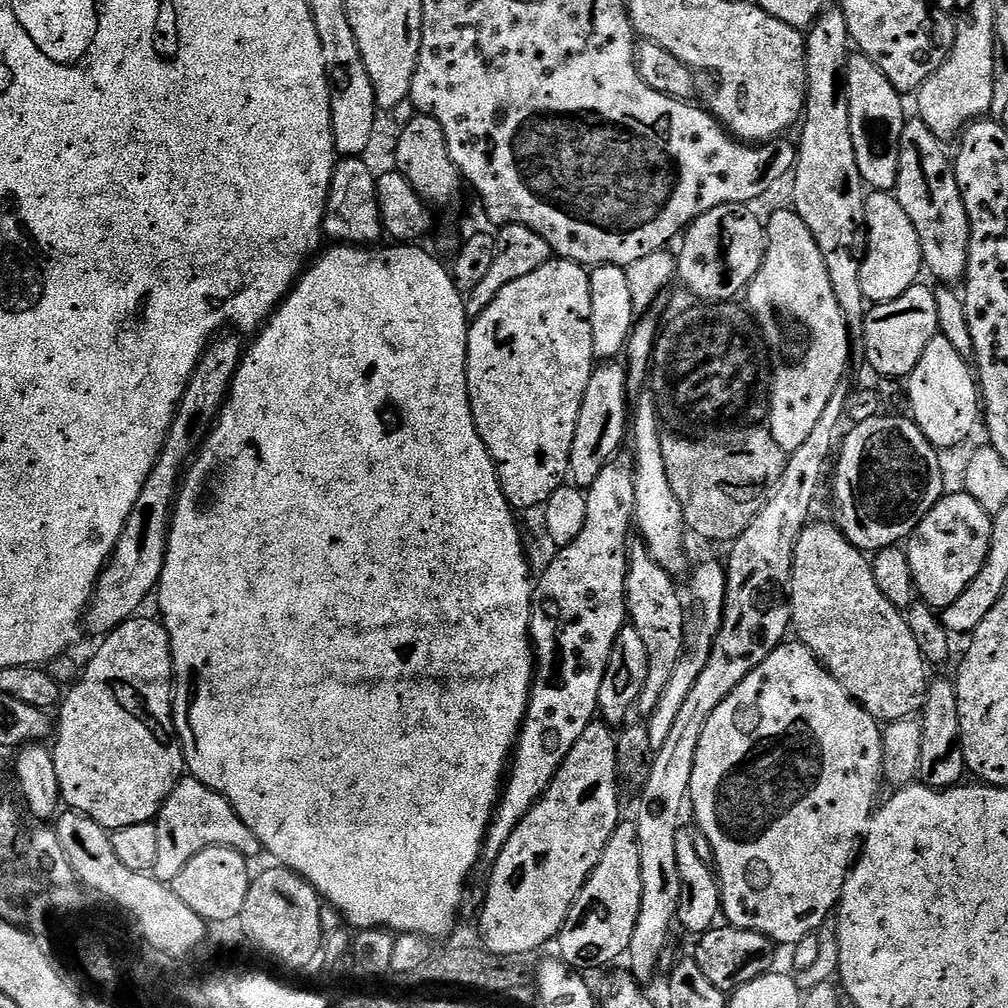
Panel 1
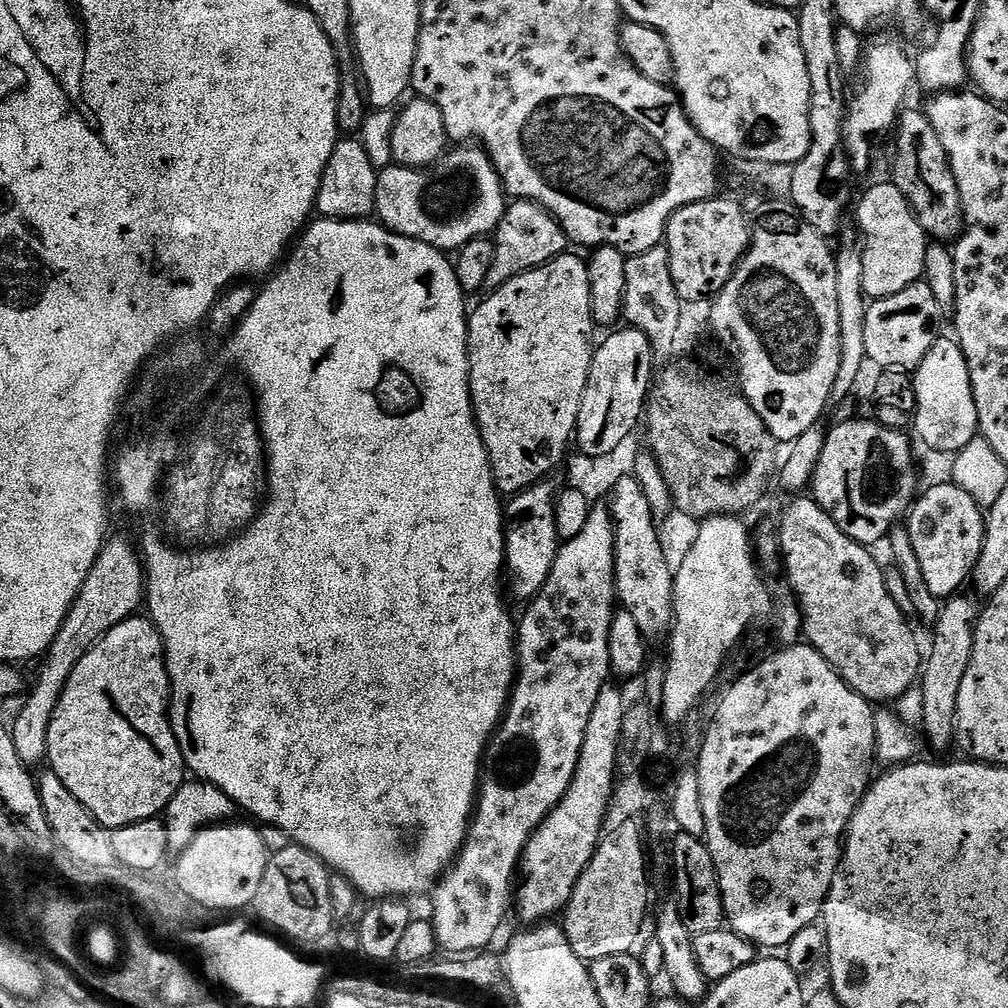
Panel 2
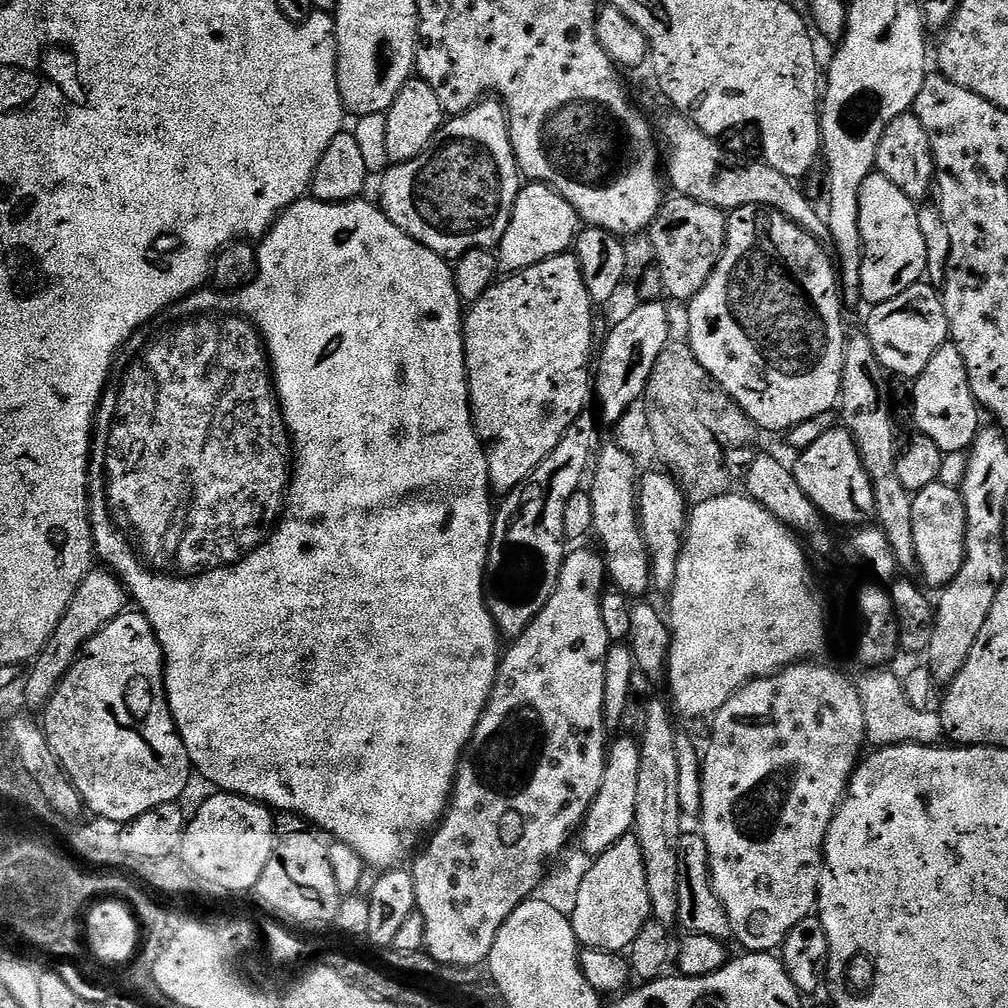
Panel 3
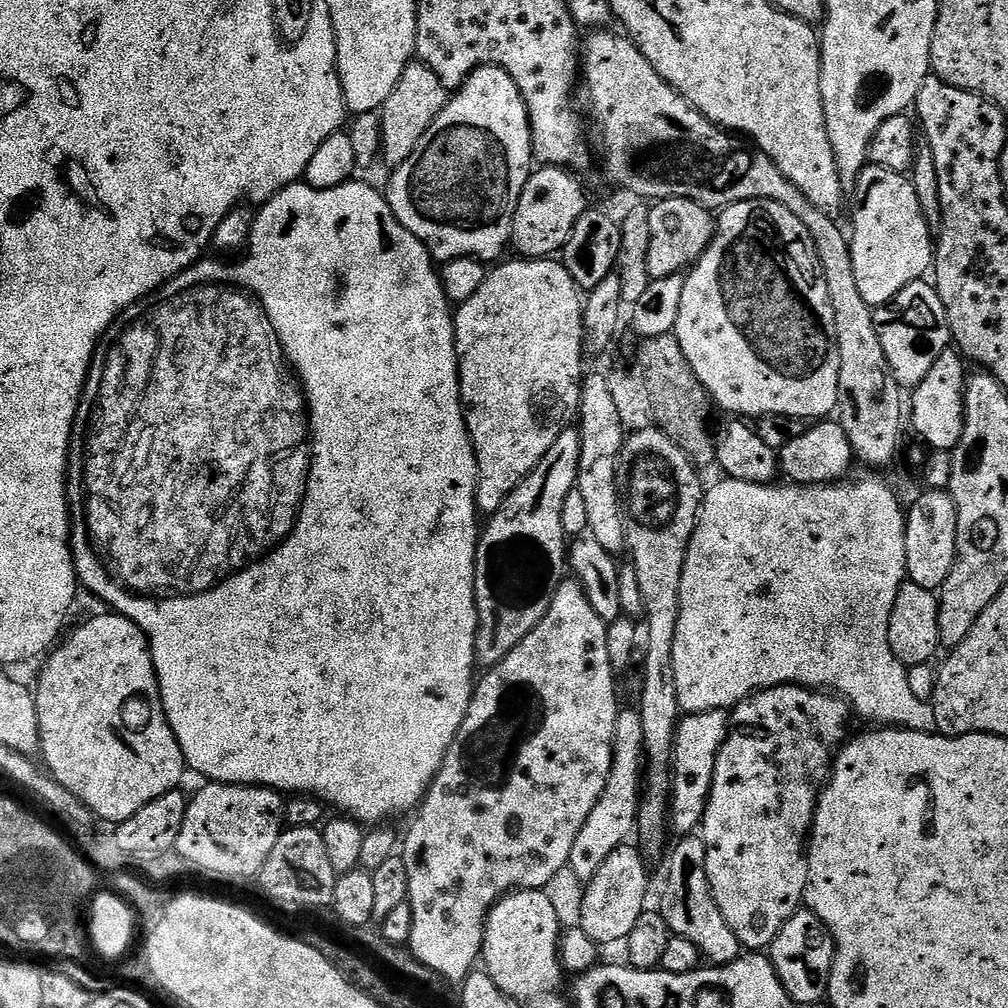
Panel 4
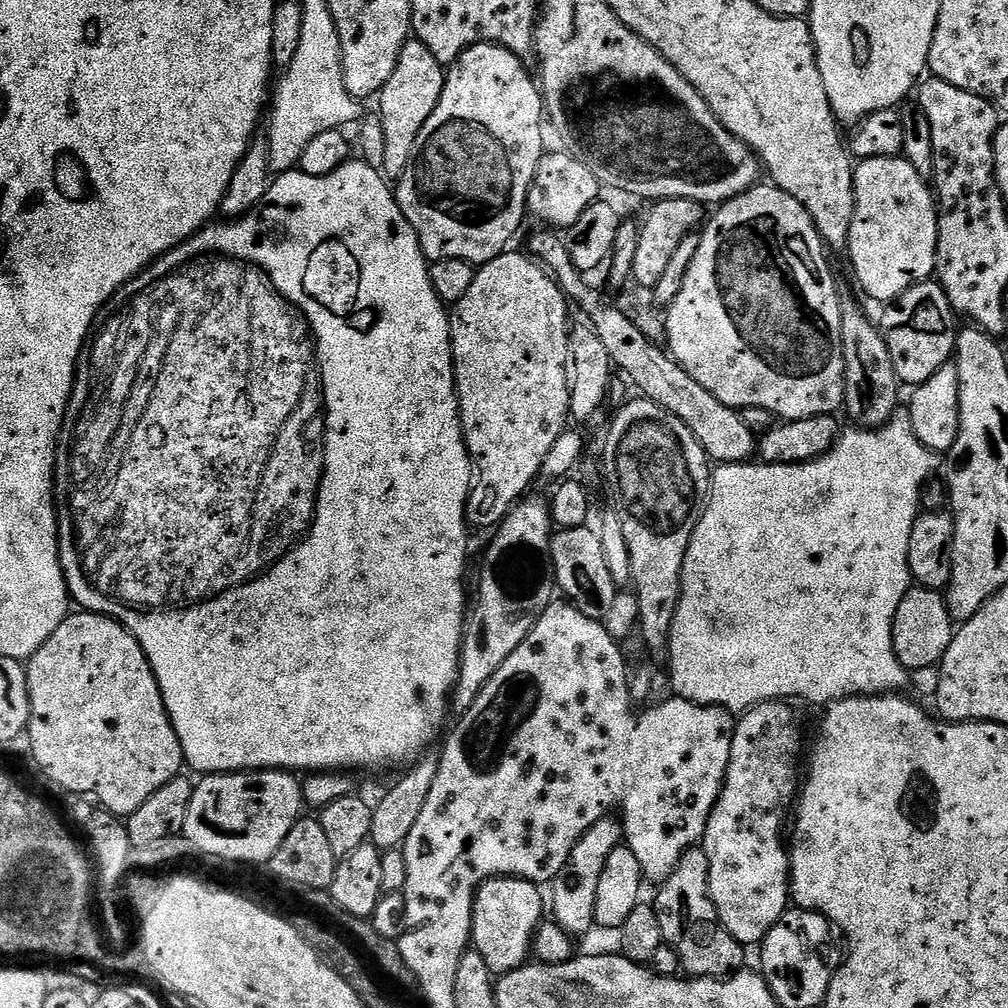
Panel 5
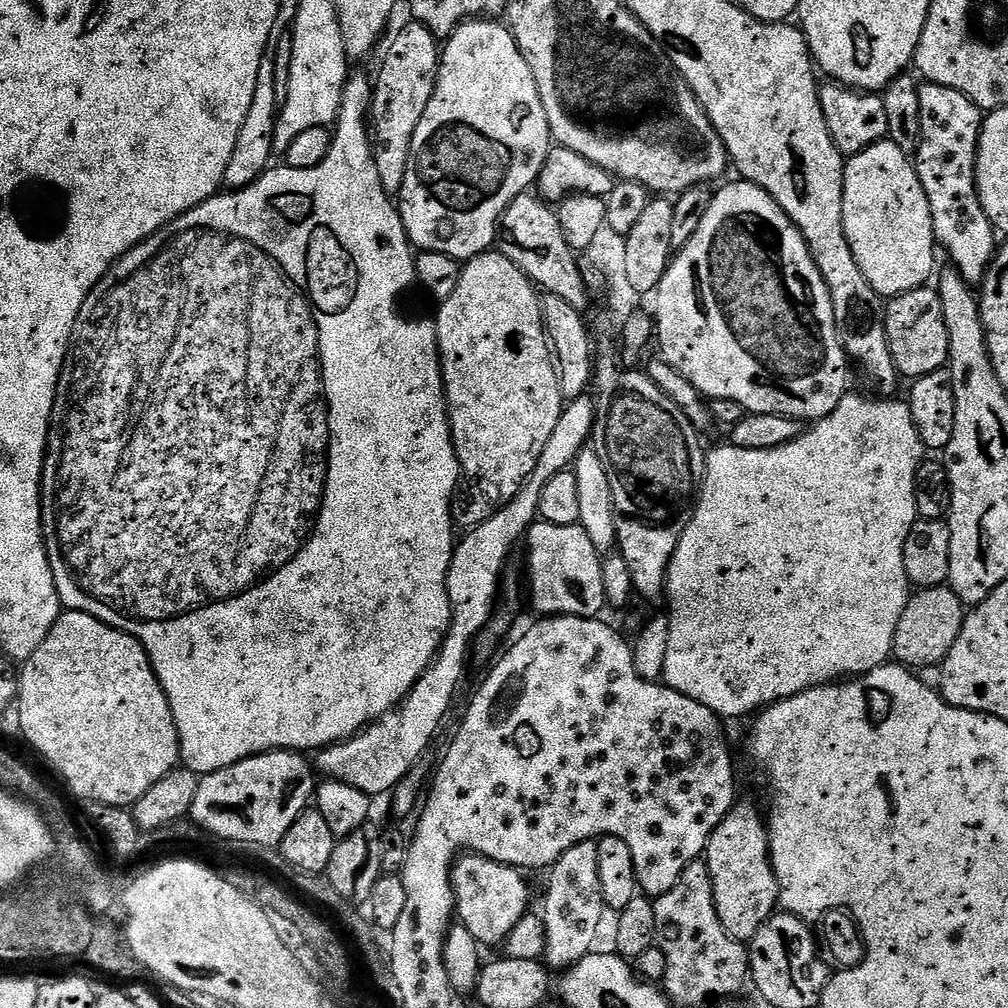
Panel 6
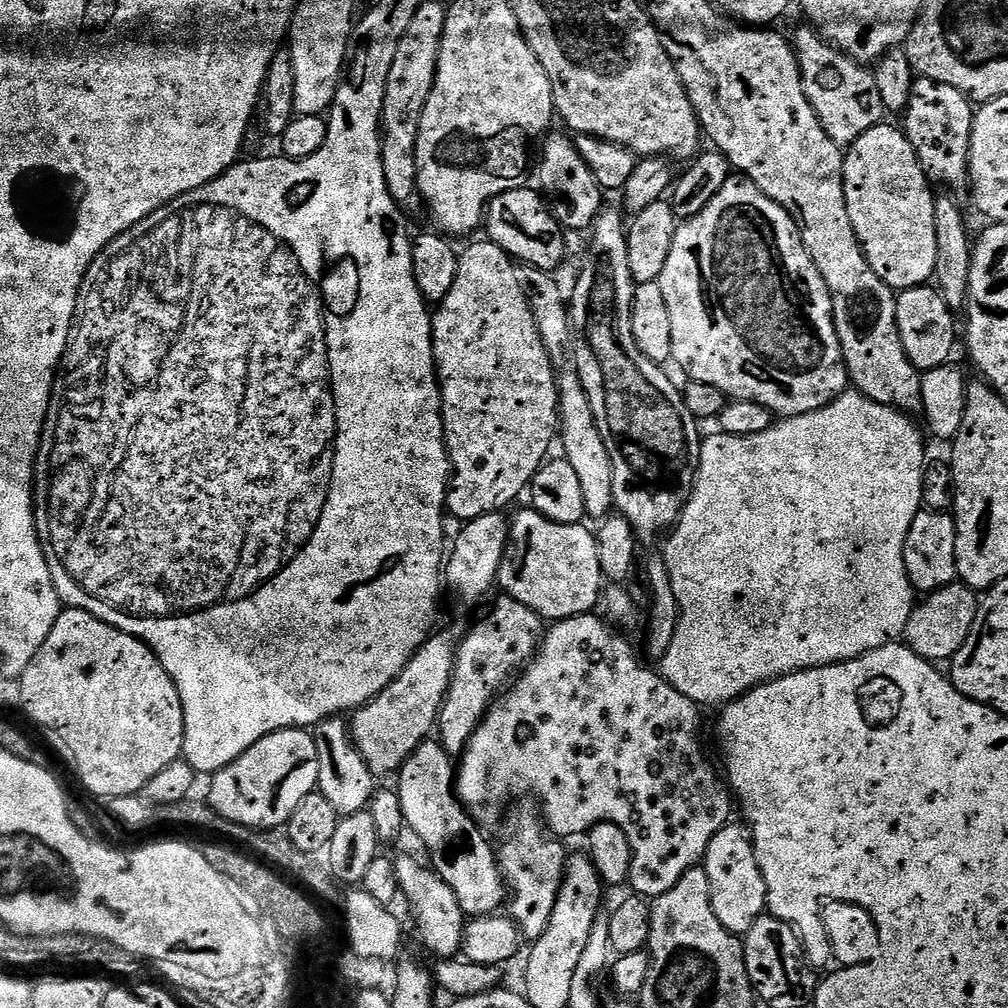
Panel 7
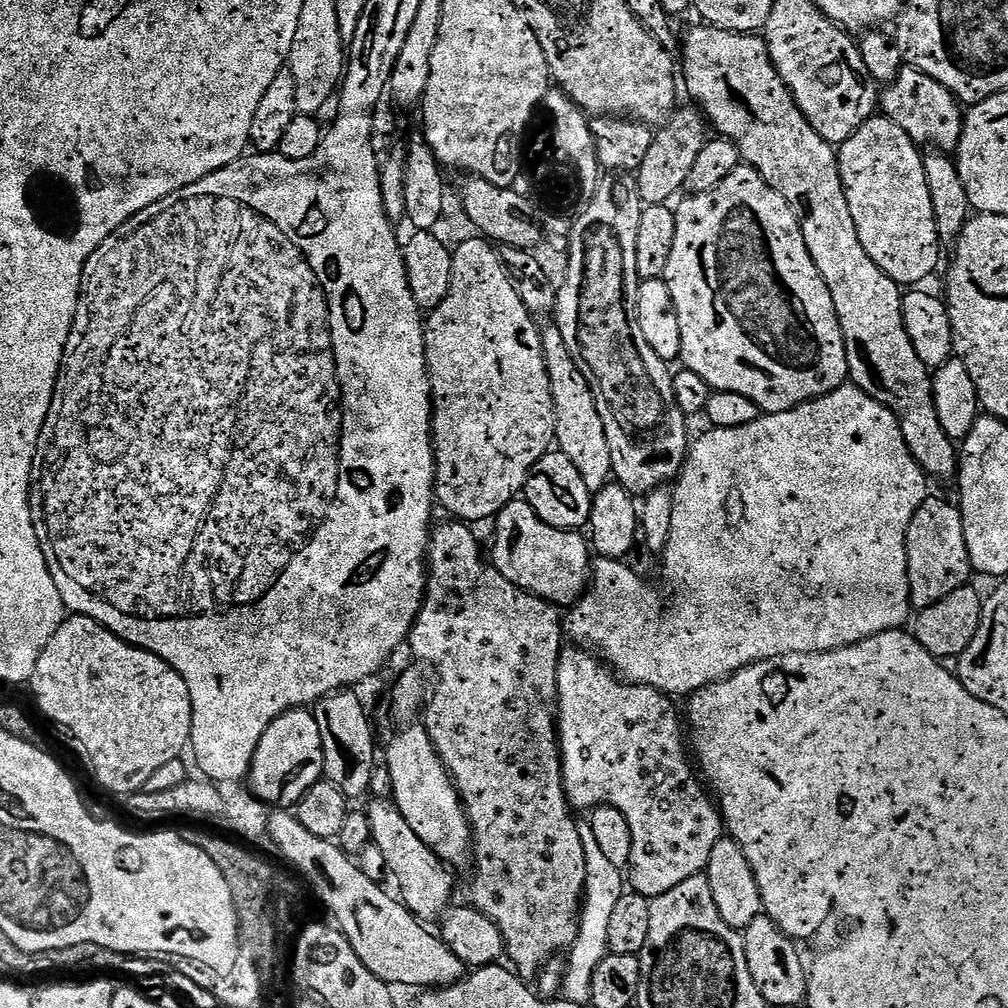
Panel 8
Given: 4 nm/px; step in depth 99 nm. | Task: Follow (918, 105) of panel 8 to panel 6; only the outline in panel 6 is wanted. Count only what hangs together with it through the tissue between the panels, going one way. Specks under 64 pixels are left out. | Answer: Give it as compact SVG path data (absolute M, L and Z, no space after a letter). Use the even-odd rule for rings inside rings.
M925 83L920 89L920 101L922 102L922 134L918 144L920 149L917 150L916 156L914 152L916 173L930 202L939 247L943 251L945 248L952 255L951 263L962 274L962 278L976 286L988 275L988 269L991 268L998 251L998 233L980 201L980 191L976 185L982 110L973 100L966 98L966 94L937 84Z

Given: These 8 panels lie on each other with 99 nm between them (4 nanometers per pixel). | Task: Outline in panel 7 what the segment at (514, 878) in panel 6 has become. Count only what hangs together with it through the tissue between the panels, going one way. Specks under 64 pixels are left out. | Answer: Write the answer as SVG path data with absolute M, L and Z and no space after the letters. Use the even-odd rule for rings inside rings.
M429 738L422 741L418 750L406 758L406 762L400 767L398 779L398 793L400 795L402 814L409 833L416 832L416 836L428 847L432 855L431 867L435 868L437 874L454 890L458 898L458 906L462 906L465 917L491 916L499 913L500 908L506 904L506 881L500 873L500 862L497 849L494 844L484 837L485 829L473 820L467 808L460 802L456 795L456 773L457 765L454 763L453 753L447 752L439 739Z

